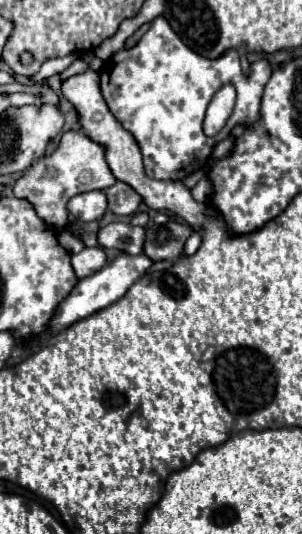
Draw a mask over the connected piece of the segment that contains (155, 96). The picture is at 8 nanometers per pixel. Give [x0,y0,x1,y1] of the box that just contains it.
[100,17,272,181]

